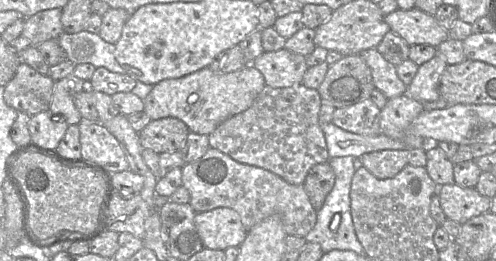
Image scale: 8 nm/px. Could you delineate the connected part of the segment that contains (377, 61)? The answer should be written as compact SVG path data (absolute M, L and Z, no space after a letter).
M375 49L357 55L362 55L368 66L375 89L388 99L405 94L407 86L399 79L396 66L387 62Z

